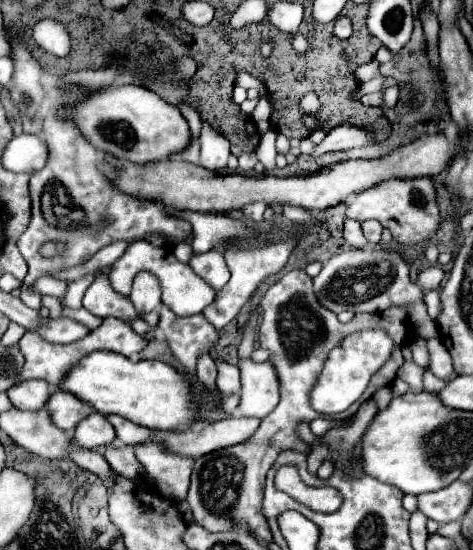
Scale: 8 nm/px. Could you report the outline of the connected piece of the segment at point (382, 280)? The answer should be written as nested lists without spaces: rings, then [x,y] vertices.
[[[386,248],[374,250],[348,250],[330,258],[322,272],[314,278],[314,294],[318,302],[334,314],[342,310],[352,312],[382,312],[390,306],[400,306],[408,312],[408,322],[416,328],[422,338],[438,336],[436,322],[428,316],[426,304],[422,300],[422,290],[408,276],[408,262]]]

